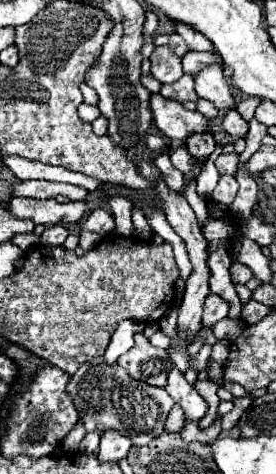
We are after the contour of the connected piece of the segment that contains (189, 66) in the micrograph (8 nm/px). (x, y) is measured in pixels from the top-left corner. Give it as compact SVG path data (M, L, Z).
M190 51L182 57L182 65L184 65L184 71L194 75L206 67L210 67L212 63L216 65L222 65L222 57L218 57L216 51L202 51L202 53L196 53L196 51Z

